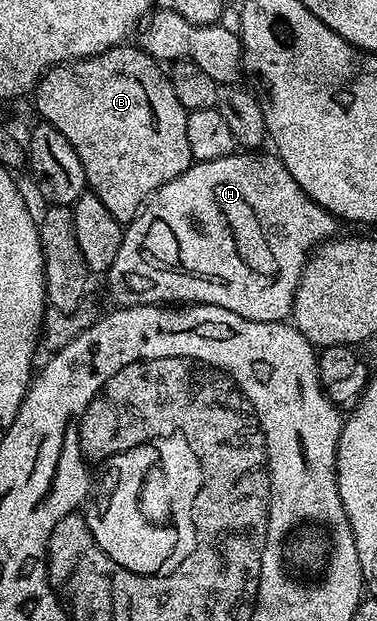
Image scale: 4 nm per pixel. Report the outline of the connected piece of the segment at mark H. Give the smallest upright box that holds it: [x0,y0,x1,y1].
[106,154,338,324]

